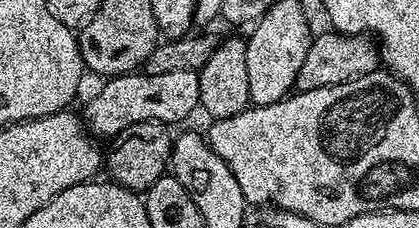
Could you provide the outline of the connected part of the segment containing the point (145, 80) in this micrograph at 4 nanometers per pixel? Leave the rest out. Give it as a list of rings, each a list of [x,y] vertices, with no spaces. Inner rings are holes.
[[[198,70],[167,71],[164,75],[147,75],[143,71],[124,73],[108,78],[105,85],[85,105],[83,124],[94,138],[112,139],[127,127],[144,121],[160,121],[173,127],[176,121],[185,121],[201,104]]]

